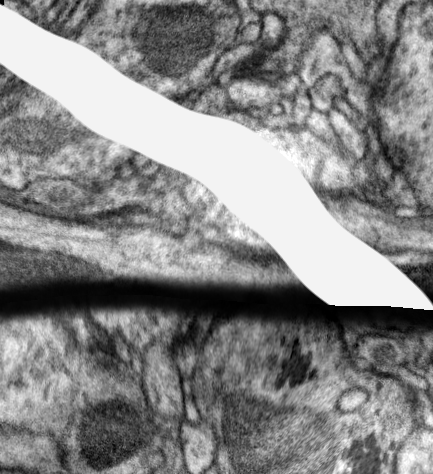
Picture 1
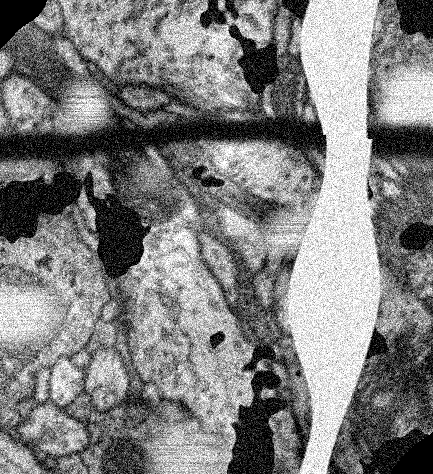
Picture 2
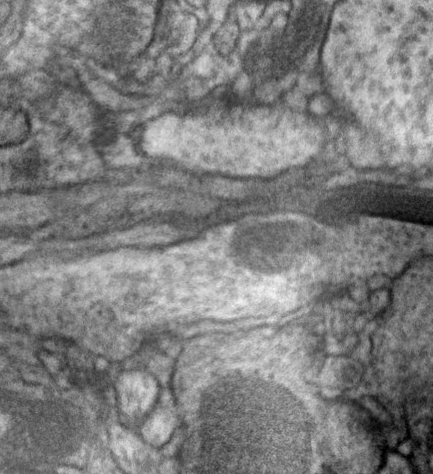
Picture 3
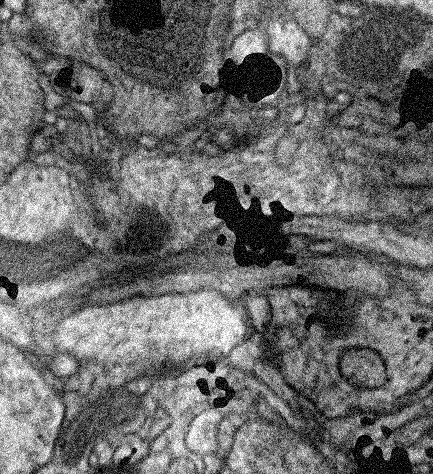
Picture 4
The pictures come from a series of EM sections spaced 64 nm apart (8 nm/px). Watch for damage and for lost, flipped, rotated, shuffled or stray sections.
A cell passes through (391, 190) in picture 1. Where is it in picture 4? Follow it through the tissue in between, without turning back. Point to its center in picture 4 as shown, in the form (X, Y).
(5, 319)

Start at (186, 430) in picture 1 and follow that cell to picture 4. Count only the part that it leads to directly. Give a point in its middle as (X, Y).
(248, 46)

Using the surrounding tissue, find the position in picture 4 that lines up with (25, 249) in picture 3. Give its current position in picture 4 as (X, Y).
(351, 233)

